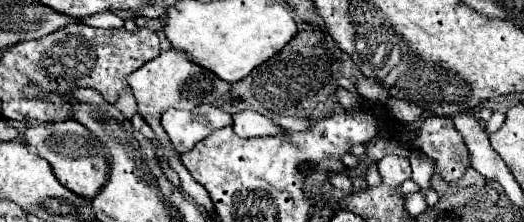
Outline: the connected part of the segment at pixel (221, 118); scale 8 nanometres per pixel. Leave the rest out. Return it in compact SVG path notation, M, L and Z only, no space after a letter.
M203 104L193 110L165 110L161 116L161 126L169 134L175 150L179 154L185 154L197 142L211 136L211 132L233 126L233 118L213 104Z

